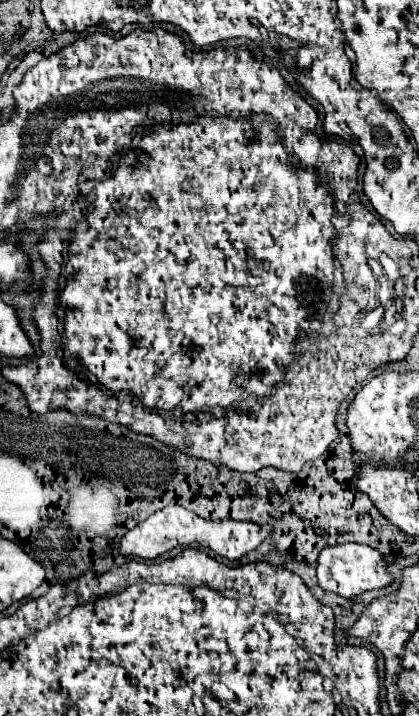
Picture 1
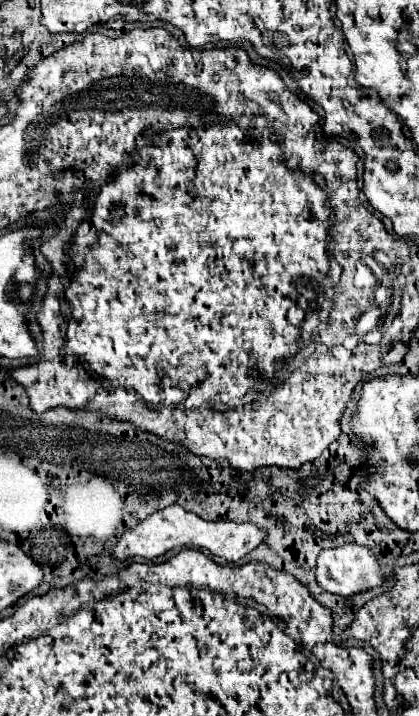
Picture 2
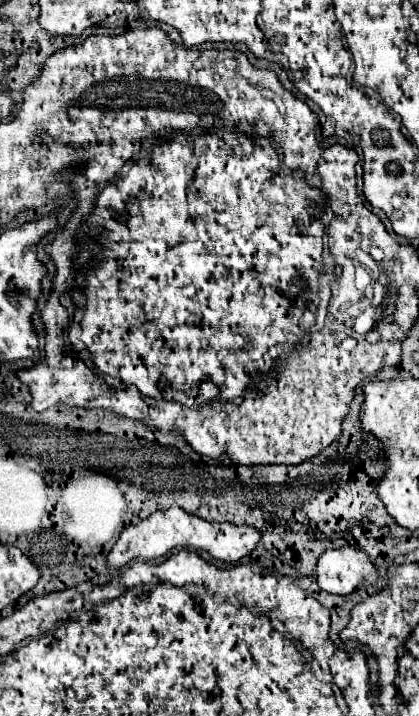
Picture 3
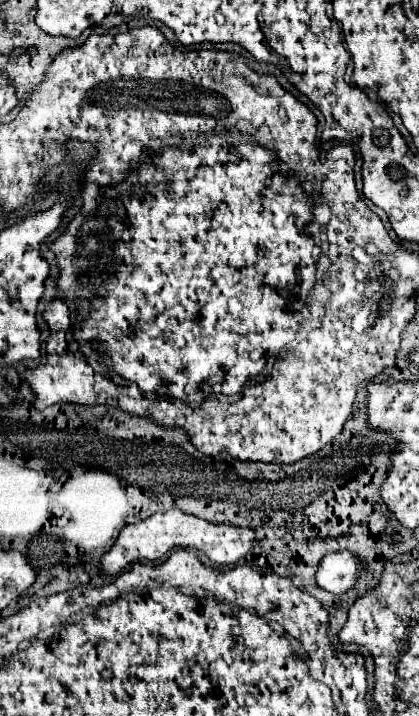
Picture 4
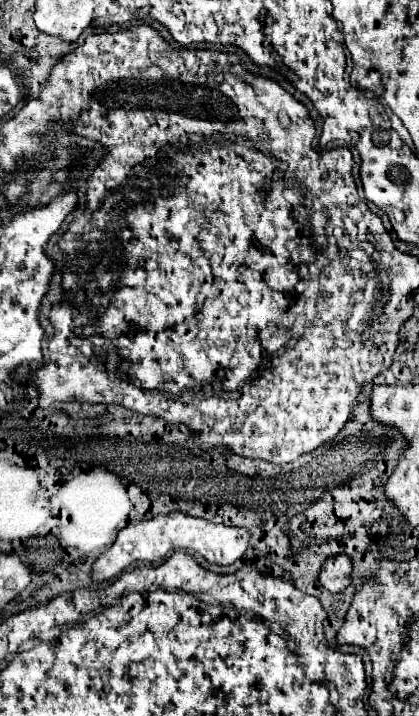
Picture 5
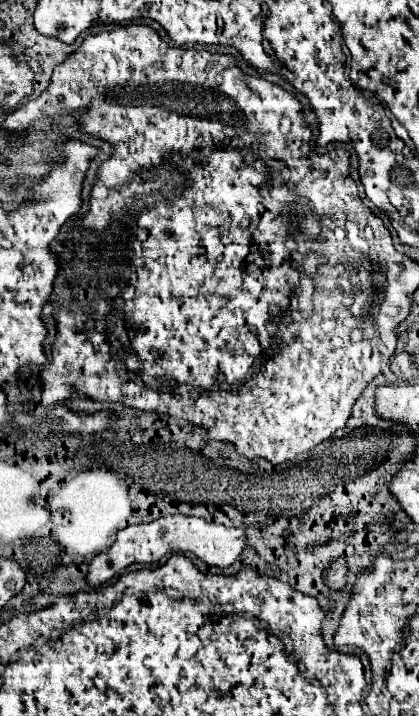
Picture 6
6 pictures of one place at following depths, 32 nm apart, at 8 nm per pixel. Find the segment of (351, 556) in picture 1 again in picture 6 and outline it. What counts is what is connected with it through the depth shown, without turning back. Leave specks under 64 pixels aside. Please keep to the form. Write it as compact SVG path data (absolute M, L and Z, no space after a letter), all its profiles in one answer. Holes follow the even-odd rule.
M336 560L336 564L330 564L328 572L326 572L326 584L330 588L342 588L346 584L346 562L344 560Z

